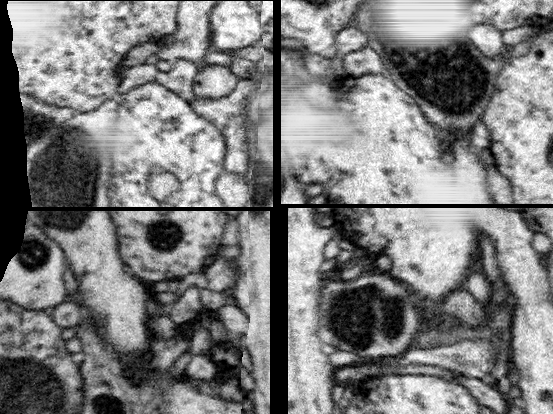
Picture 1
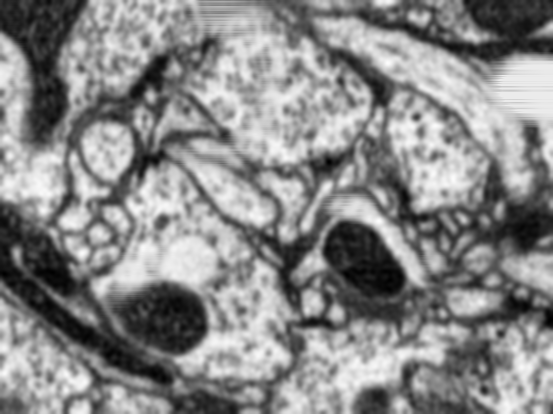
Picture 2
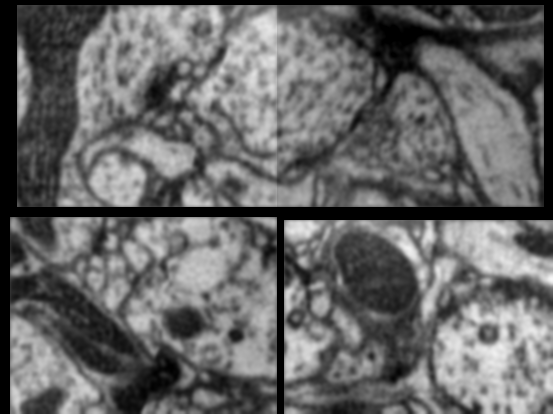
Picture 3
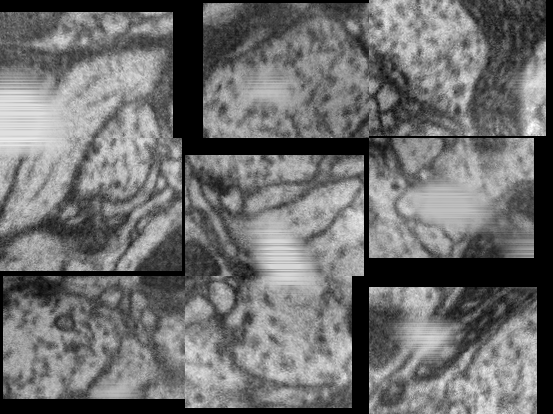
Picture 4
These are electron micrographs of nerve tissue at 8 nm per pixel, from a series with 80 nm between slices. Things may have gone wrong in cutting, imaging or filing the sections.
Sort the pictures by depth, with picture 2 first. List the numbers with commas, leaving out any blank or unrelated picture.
2, 4, 3, 1

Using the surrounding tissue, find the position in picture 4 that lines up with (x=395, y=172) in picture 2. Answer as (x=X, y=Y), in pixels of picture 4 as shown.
(x=155, y=172)

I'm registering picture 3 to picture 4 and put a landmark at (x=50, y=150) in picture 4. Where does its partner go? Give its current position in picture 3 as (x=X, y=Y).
(x=500, y=134)

